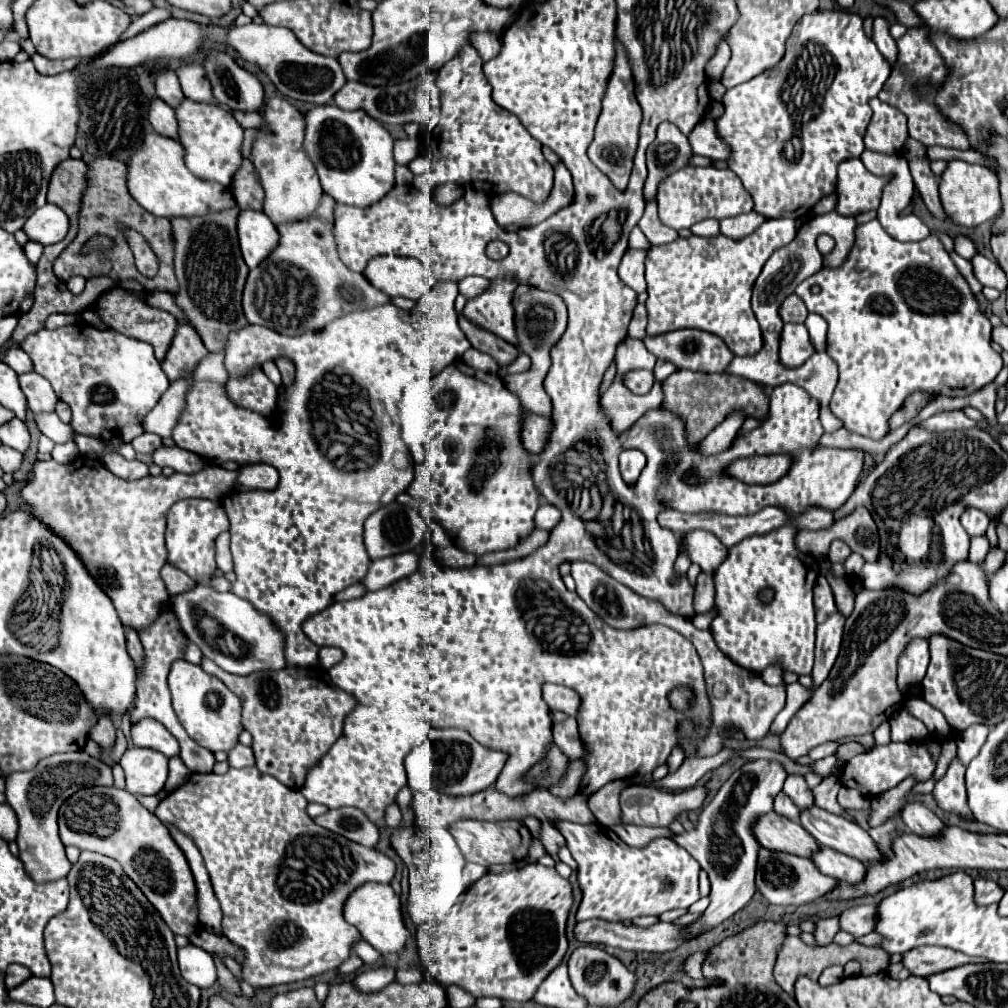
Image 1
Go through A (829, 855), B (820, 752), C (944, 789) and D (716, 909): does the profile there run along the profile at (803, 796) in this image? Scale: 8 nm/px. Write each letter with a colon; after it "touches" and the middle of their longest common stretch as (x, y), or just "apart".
A: apart
B: apart
C: apart
D: touches (783, 783)

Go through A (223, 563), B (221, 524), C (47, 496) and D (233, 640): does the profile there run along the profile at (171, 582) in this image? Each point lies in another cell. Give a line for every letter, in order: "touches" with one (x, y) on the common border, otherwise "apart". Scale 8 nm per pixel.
A: apart
B: touches (183, 571)
C: touches (164, 582)
D: touches (184, 591)

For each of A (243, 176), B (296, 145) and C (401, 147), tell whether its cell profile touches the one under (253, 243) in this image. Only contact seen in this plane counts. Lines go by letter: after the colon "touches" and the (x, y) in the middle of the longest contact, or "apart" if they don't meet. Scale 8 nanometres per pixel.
A: touches (251, 209)
B: touches (268, 217)
C: apart

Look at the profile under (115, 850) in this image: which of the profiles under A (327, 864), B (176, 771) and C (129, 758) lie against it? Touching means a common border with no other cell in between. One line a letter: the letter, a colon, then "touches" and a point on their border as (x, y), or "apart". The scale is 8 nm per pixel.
A: touches (159, 818)
B: apart
C: touches (131, 793)

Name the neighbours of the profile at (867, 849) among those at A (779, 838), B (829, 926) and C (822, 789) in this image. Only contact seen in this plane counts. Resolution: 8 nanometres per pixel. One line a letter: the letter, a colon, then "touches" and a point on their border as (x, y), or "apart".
A: touches (807, 832)
B: apart
C: touches (833, 812)

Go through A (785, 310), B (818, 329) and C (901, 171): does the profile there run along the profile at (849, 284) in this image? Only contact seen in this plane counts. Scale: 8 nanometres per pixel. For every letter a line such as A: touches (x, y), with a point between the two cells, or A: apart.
A: touches (801, 301)
B: touches (825, 321)
C: touches (897, 238)

